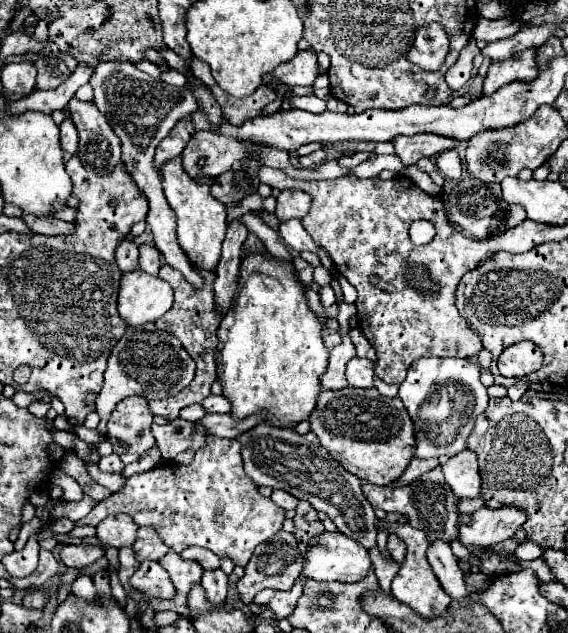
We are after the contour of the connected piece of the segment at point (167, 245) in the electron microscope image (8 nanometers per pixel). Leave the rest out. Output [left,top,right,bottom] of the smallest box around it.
[90,62,202,286]

